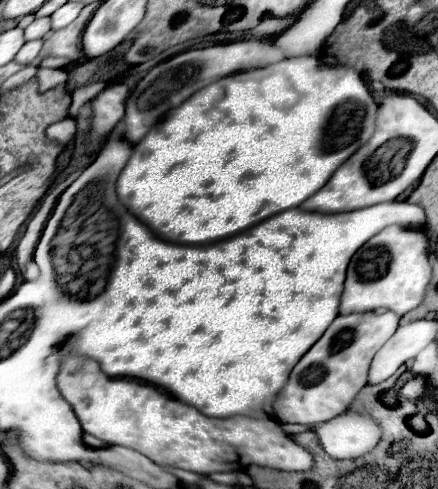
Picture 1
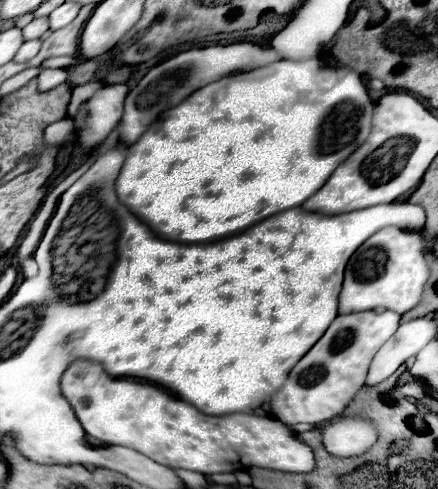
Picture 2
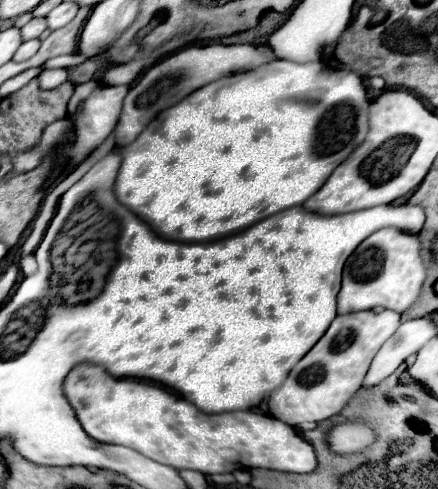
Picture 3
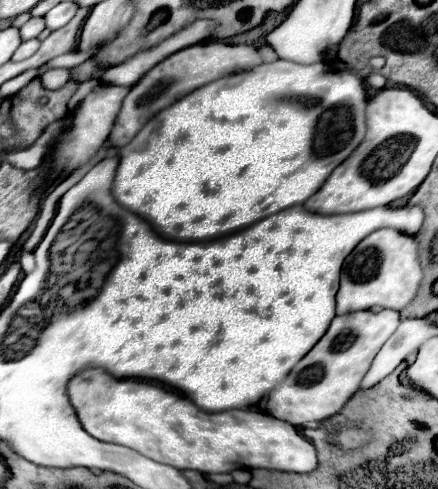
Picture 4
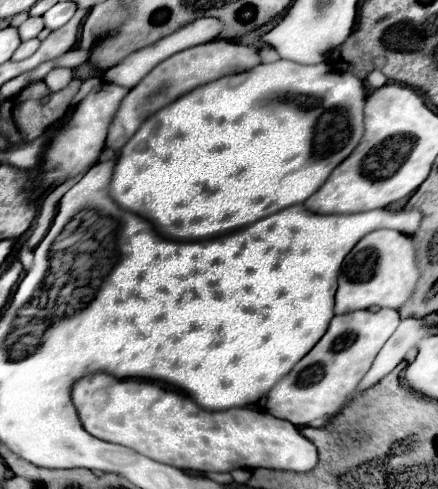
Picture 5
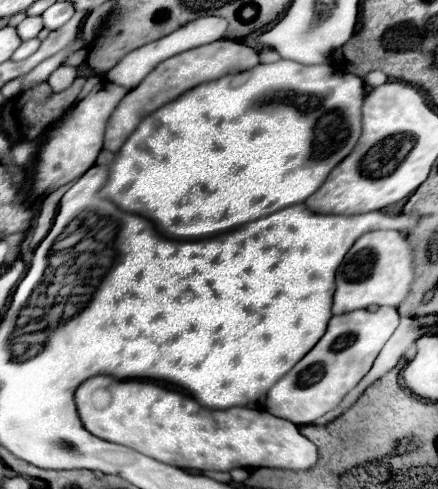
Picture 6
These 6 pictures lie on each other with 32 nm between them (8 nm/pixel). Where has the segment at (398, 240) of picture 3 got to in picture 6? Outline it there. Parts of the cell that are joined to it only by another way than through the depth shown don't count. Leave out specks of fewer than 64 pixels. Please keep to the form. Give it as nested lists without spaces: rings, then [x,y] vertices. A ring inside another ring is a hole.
[[[396,230],[366,232],[352,244],[352,248],[346,252],[338,268],[332,314],[352,312],[368,306],[396,308],[410,292],[412,282],[414,282],[414,262],[412,262],[412,248],[406,242],[406,238],[400,236]]]

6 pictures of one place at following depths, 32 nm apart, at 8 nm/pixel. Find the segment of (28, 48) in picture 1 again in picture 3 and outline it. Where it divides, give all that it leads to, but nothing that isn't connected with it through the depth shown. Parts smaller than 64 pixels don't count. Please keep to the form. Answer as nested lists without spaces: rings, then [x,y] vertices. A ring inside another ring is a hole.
[[[30,40],[30,42],[22,42],[22,46],[16,50],[14,54],[14,62],[22,62],[22,60],[28,60],[30,56],[36,54],[36,50],[40,48],[40,40]]]

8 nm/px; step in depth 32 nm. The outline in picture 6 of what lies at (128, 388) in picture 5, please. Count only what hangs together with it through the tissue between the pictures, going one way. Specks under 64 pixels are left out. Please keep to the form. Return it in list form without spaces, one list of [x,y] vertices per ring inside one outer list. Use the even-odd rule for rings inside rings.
[[[94,376],[80,384],[76,390],[76,406],[82,424],[94,436],[134,448],[150,458],[164,464],[178,466],[184,470],[220,470],[228,472],[234,468],[288,468],[288,470],[308,470],[316,464],[316,446],[300,434],[298,426],[272,416],[266,410],[254,408],[226,408],[212,410],[200,406],[194,398],[182,396],[178,392],[164,390],[146,380],[118,380],[114,376]]]

